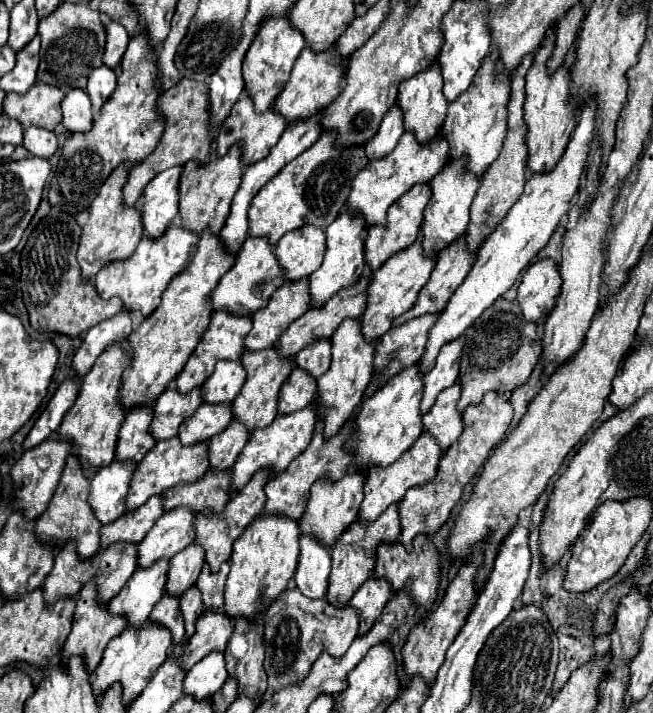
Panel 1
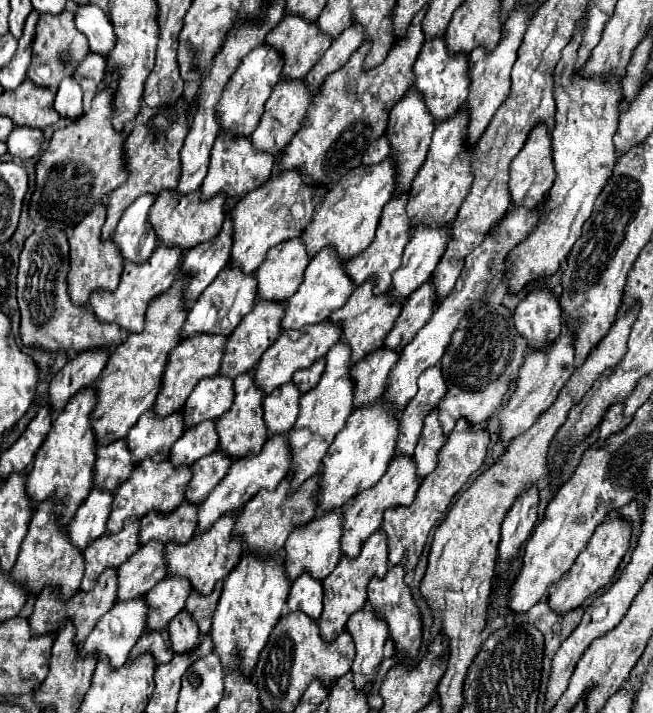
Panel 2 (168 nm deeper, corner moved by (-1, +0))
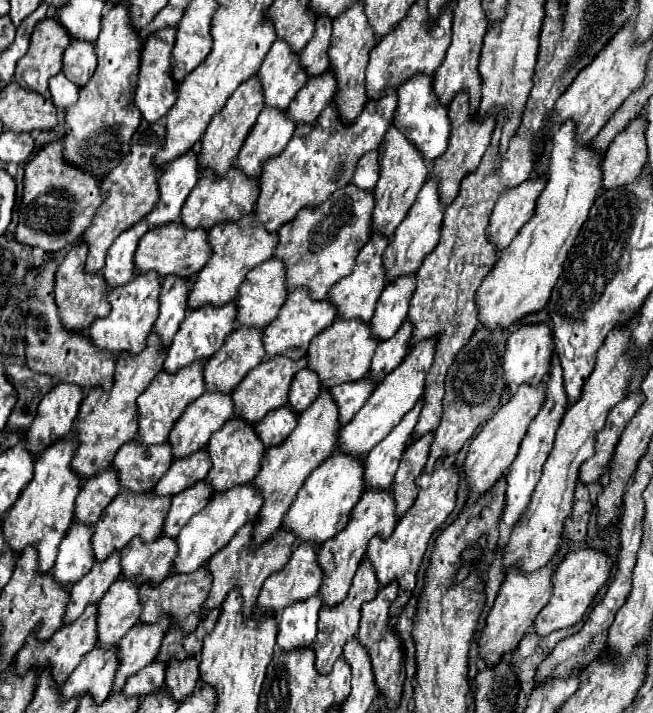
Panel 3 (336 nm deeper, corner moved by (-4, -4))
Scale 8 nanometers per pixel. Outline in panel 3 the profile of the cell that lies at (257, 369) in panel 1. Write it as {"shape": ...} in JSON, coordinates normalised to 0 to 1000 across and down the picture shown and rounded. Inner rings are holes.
{"shape":[[[358,583],[331,609],[325,609],[325,614],[319,620],[319,634],[325,642],[325,659],[319,662],[315,673],[328,682],[331,690],[340,690],[361,679],[386,676],[398,659],[398,648],[407,637],[407,628],[398,620],[398,614],[392,612],[389,597],[380,592],[371,592],[368,583]]]}

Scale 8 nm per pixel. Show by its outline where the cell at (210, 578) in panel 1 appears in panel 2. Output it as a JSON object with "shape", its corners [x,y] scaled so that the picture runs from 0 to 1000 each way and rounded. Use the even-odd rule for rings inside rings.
{"shape":[[[332,816],[326,833],[320,839],[308,839],[308,833],[289,833],[286,839],[286,847],[283,847],[283,856],[286,861],[292,861],[292,867],[299,870],[299,875],[305,878],[305,889],[317,889],[320,886],[320,878],[323,878],[323,864],[329,858],[329,850],[332,850],[332,842],[335,842],[335,833],[338,833],[338,825],[342,825],[342,816]]]}

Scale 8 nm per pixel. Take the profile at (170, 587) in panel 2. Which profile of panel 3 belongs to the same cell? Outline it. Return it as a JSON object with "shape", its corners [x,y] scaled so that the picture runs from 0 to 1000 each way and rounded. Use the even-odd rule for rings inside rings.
{"shape":[[[245,867],[239,878],[214,878],[211,872],[202,878],[202,884],[196,884],[196,889],[184,898],[184,937],[175,954],[175,971],[184,971],[196,948],[208,945],[214,937],[233,928],[233,923],[239,923],[257,881],[257,872]]]}

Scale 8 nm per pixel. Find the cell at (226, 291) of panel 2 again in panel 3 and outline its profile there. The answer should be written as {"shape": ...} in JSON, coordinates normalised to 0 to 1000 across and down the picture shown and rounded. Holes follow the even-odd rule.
{"shape":[[[361,421],[343,426],[343,429],[306,429],[300,435],[288,438],[288,446],[282,449],[282,454],[276,457],[276,463],[270,466],[270,474],[260,482],[257,499],[251,505],[251,519],[254,522],[270,522],[279,513],[294,511],[297,505],[306,502],[322,502],[346,477],[349,468],[355,468],[361,460]]]}

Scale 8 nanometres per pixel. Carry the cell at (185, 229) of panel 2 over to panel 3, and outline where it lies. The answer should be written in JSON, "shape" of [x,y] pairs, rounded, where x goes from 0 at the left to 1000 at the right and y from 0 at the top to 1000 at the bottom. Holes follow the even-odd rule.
{"shape":[[[257,311],[257,317],[239,317],[239,323],[227,323],[214,334],[208,351],[208,379],[239,379],[248,390],[257,384],[294,387],[312,376],[322,356],[325,345],[319,345],[319,323],[288,323],[279,311]]]}

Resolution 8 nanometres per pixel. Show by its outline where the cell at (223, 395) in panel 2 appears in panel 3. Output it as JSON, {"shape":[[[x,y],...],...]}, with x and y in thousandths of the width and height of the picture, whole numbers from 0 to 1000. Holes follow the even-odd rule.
{"shape":[[[312,550],[306,558],[288,567],[257,614],[266,642],[288,640],[315,626],[322,612],[337,603],[355,586],[355,581],[358,564],[352,553]]]}

